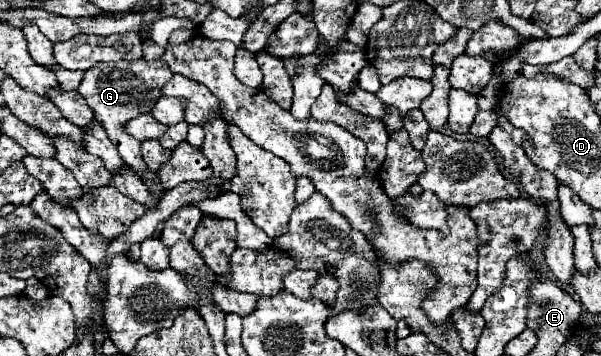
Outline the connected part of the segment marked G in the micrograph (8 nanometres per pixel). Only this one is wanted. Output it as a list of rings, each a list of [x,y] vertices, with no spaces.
[[[116,61],[116,63],[98,63],[92,69],[88,69],[84,73],[84,79],[78,87],[78,93],[86,99],[86,105],[94,111],[94,119],[98,119],[104,127],[106,133],[110,135],[110,139],[114,139],[114,145],[120,151],[120,157],[134,169],[136,175],[144,177],[146,163],[140,155],[140,141],[130,139],[130,135],[126,135],[122,131],[122,123],[126,123],[126,119],[132,119],[134,115],[140,113],[150,113],[150,107],[154,107],[154,99],[162,97],[162,83],[166,83],[166,79],[170,79],[170,69],[162,63],[162,61]]]

